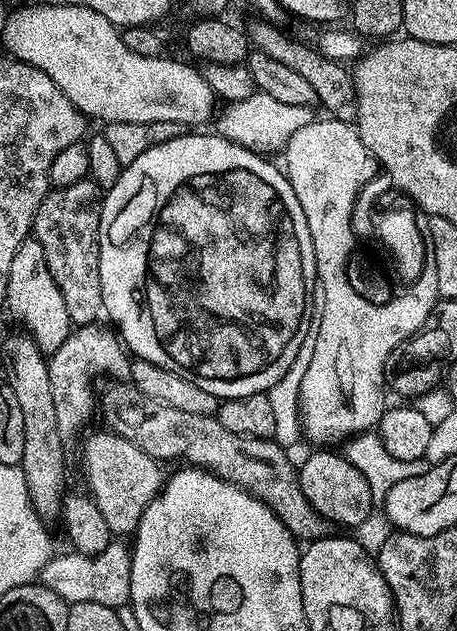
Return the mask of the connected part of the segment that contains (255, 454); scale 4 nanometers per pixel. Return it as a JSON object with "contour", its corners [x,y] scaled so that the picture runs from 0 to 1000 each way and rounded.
{"contour":[[[267,607],[260,610],[249,610],[249,615],[243,616],[241,621],[234,623],[232,628],[221,628],[219,642],[228,645],[228,651],[232,655],[232,667],[241,674],[239,681],[247,685],[247,688],[260,689],[263,693],[271,693],[278,699],[282,699],[289,705],[298,705],[306,712],[315,712],[315,718],[324,718],[341,729],[361,731],[361,727],[400,727],[396,732],[400,735],[414,737],[418,740],[431,740],[440,745],[460,748],[462,753],[470,753],[477,759],[488,759],[495,765],[505,765],[508,769],[516,769],[525,777],[540,778],[547,784],[558,784],[571,797],[578,799],[586,807],[595,807],[595,813],[608,824],[613,824],[619,832],[630,838],[630,845],[641,848],[646,856],[663,857],[661,854],[670,854],[667,857],[685,857],[689,854],[709,854],[716,853],[724,846],[722,838],[726,838],[726,829],[722,824],[713,823],[685,800],[674,794],[674,788],[665,788],[665,775],[656,775],[656,762],[652,761],[652,750],[646,740],[646,735],[635,735],[635,727],[624,721],[619,710],[611,707],[611,704],[589,697],[589,696],[545,696],[543,693],[534,693],[532,689],[519,689],[516,686],[499,686],[499,680],[490,680],[490,674],[481,674],[481,667],[477,662],[464,658],[431,658],[429,655],[400,655],[394,648],[376,648],[368,642],[350,642],[341,635],[333,635],[330,632],[319,632],[306,624],[304,620],[289,610]]]}

